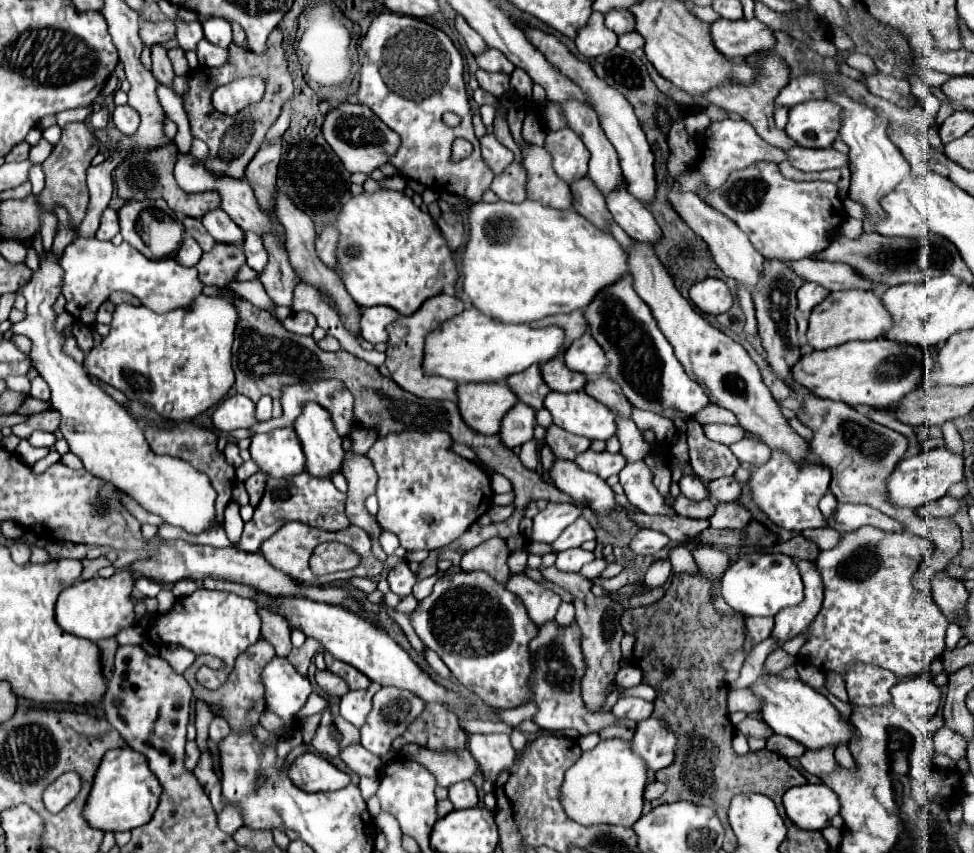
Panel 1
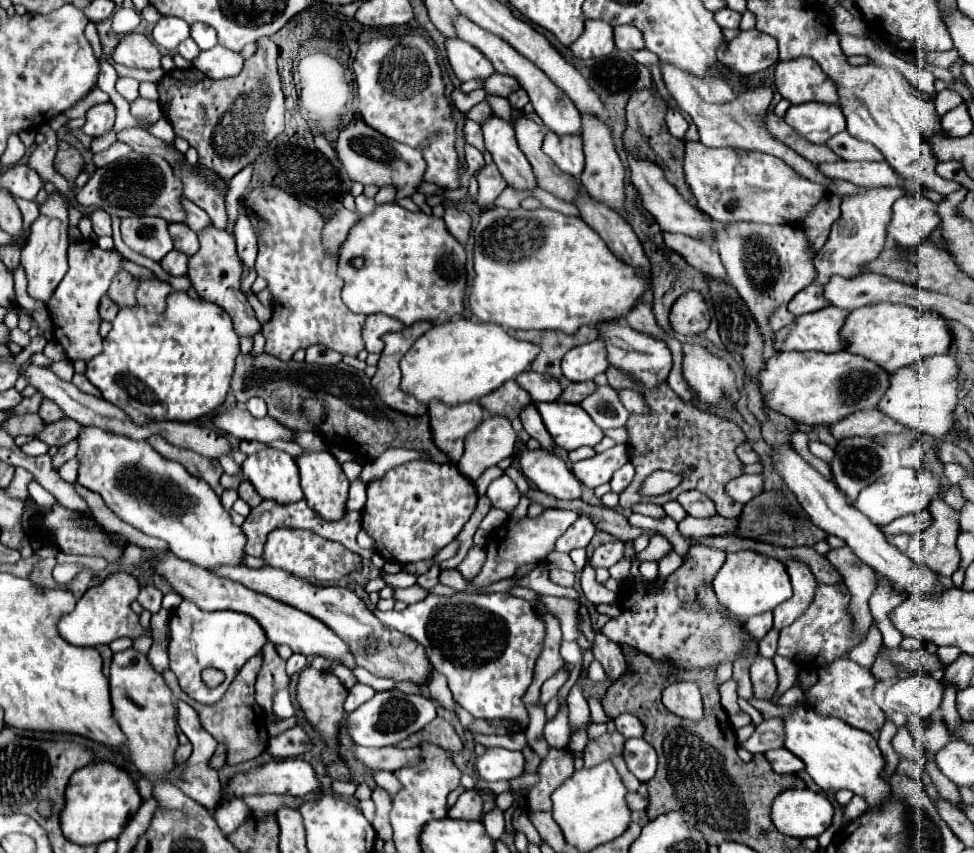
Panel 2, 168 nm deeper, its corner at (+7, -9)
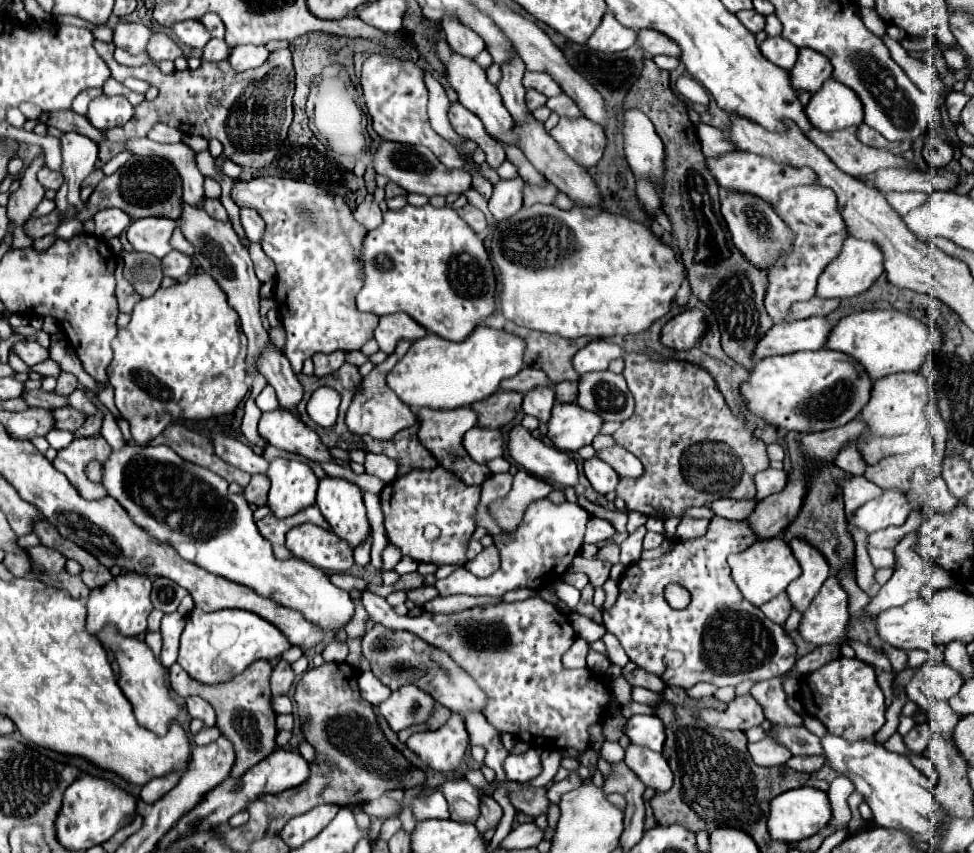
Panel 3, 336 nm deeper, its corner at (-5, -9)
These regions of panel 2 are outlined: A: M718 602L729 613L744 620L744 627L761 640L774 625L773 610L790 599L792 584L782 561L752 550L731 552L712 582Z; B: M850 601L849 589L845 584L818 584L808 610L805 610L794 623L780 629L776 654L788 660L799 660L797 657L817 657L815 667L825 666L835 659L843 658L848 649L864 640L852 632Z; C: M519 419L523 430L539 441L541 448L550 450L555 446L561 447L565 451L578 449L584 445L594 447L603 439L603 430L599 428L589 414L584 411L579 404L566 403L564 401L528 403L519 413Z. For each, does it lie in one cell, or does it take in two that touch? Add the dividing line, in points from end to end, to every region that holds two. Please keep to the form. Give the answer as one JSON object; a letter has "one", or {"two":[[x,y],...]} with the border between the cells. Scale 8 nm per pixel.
{"A":{"two":[[771,612],[767,610],[758,614],[752,614],[744,621]]},"B":"one","C":{"two":[[536,403],[536,409],[555,445]]}}

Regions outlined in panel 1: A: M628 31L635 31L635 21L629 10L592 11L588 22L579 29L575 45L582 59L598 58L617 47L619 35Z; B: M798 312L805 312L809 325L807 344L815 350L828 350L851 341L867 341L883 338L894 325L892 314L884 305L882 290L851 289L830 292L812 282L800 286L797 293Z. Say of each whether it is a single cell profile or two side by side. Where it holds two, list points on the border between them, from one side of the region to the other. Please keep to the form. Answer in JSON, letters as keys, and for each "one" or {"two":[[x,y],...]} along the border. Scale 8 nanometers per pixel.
{"A":{"two":[[603,13],[604,23],[618,35]]},"B":{"two":[[830,292],[818,303],[807,315]]}}

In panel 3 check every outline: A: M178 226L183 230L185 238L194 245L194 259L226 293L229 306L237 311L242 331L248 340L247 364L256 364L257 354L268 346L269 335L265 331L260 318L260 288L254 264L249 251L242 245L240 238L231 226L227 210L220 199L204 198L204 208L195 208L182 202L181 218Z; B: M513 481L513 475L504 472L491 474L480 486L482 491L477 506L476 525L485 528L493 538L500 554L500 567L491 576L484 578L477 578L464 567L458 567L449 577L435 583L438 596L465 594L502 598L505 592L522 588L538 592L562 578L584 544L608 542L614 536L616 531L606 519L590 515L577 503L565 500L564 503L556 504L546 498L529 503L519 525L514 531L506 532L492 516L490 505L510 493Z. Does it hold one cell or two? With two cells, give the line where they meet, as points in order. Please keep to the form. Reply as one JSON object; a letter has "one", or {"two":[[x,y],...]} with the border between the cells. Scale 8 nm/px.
{"A":{"two":[[202,209],[210,217],[221,221],[229,221]]},"B":{"two":[[591,515],[586,522],[583,533],[584,543]]}}

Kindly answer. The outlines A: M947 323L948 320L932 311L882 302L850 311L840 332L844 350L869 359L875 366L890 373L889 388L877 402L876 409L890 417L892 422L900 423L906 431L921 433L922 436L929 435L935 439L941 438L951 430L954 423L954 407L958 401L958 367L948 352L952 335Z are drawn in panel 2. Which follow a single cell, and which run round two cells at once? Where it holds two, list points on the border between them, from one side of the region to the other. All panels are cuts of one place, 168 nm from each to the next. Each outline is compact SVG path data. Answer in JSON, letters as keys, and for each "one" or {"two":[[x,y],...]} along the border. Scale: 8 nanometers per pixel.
{"A":{"two":[[948,352],[921,358],[912,364],[897,368],[890,374]]}}

